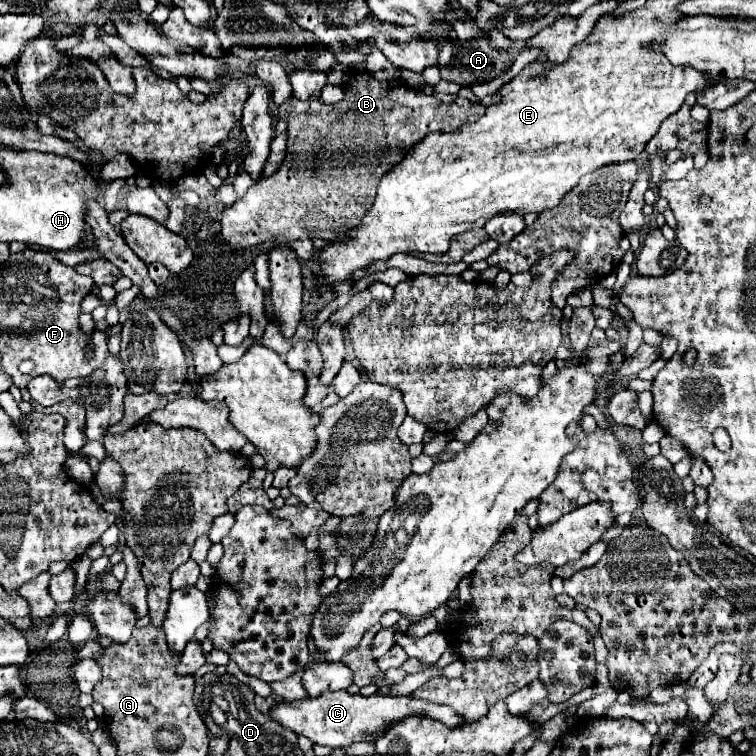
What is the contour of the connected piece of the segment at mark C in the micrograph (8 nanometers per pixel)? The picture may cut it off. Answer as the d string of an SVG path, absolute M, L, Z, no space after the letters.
M346 690L340 692L324 692L324 696L318 698L304 698L296 702L280 702L272 710L272 720L278 722L280 726L296 732L298 736L310 738L314 744L320 746L330 746L330 748L340 748L346 750L354 742L376 742L382 736L382 726L392 722L392 720L402 720L404 716L412 714L424 714L436 720L442 720L446 726L458 726L464 722L450 706L440 706L432 704L426 700L418 698L408 698L408 696L360 696L360 694L348 694Z

